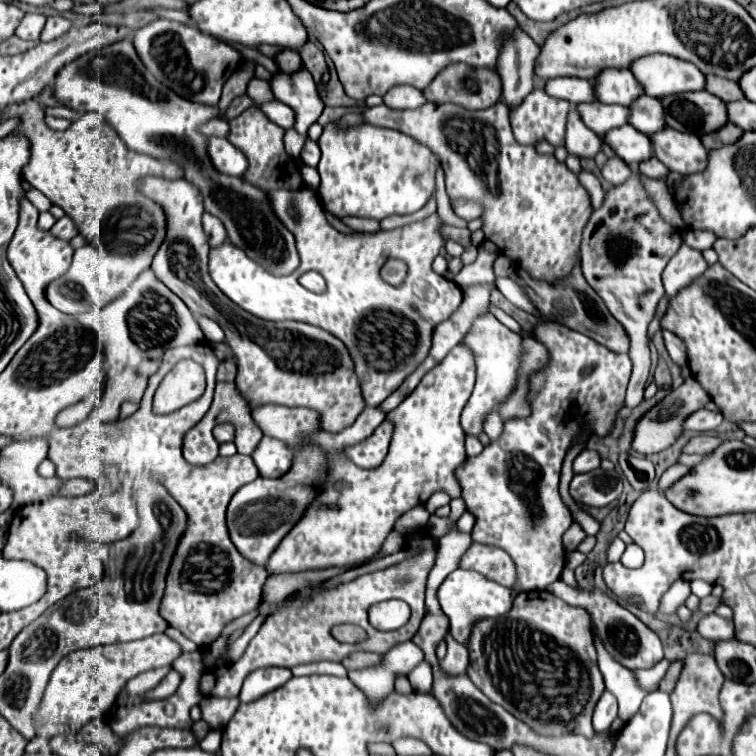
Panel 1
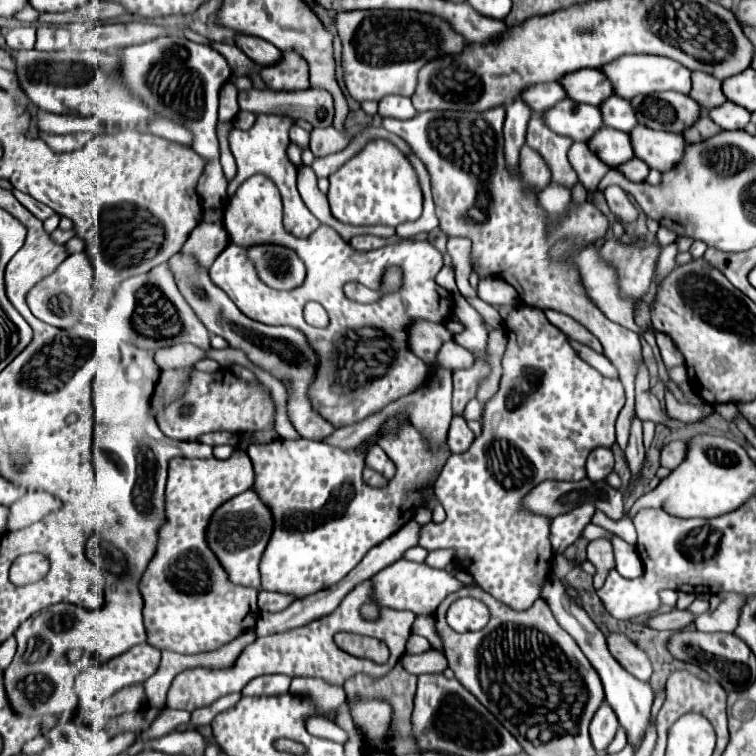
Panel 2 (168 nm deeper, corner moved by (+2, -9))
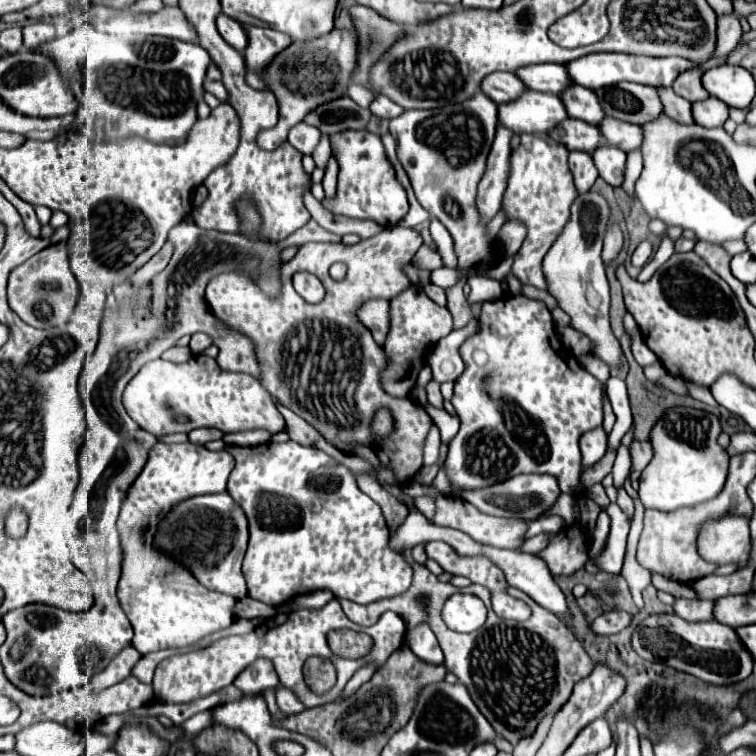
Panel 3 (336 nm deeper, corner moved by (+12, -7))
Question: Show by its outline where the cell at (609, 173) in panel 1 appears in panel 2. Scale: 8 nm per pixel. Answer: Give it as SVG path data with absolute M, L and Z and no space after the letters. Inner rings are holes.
M608 186L608 188L604 190L604 196L606 196L606 202L608 202L610 210L612 210L616 216L620 216L620 218L626 220L626 222L636 220L638 212L636 212L636 208L630 204L628 194L626 194L620 186Z

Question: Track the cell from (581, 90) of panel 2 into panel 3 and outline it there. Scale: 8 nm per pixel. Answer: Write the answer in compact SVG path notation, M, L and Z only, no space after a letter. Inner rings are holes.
M552 64L522 66L520 70L516 70L516 76L524 82L526 88L532 88L538 92L548 92L548 94L550 92L560 94L564 88L568 88L572 84L564 66L552 66Z

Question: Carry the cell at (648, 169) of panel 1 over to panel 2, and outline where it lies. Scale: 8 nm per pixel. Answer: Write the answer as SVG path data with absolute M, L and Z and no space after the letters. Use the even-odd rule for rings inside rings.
M634 158L634 160L628 160L626 164L622 164L620 172L622 172L628 180L632 180L632 182L644 182L646 176L648 176L648 172L650 172L650 168L648 168L642 160Z

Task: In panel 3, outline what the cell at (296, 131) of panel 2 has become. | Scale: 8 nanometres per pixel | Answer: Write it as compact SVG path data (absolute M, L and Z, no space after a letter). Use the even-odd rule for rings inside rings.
M304 122L296 124L296 126L288 132L288 142L290 142L298 152L308 154L308 156L314 152L316 144L320 142L320 138L322 138L322 132L316 130L314 126L310 126L310 124L304 124Z

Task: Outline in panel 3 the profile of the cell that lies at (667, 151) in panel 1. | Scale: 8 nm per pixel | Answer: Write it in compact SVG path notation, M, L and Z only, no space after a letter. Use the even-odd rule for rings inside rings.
M604 118L600 124L600 134L604 136L606 144L610 146L616 146L624 152L630 152L630 150L636 150L640 148L642 144L642 130L640 126L636 124L630 124L630 122L620 122L616 118Z

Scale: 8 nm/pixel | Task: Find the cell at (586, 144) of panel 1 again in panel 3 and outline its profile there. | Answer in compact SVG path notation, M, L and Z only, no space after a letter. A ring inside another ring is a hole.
M570 152L570 170L574 174L574 182L580 194L588 192L592 184L598 178L598 170L592 162L592 156L588 152Z

